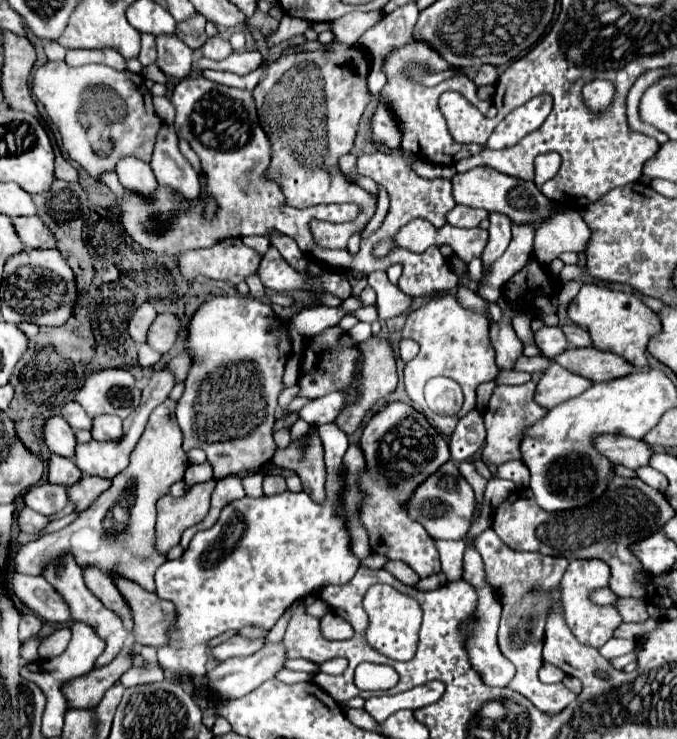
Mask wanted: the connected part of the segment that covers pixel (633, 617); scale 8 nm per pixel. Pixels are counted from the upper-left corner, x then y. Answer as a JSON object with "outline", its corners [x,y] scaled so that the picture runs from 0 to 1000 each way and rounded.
{"outline":[[[916,811],[916,816],[913,816],[913,827],[916,827],[916,832],[919,832],[922,840],[948,843],[948,840],[957,838],[951,811]]]}

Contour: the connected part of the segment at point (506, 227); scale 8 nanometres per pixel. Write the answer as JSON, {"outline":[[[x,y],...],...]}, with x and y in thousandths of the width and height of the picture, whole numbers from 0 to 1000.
{"outline":[[[724,286],[721,288],[724,294],[724,323],[721,323],[721,334],[715,340],[715,350],[712,350],[712,359],[715,359],[715,367],[721,364],[721,356],[727,356],[727,350],[736,350],[747,334],[753,332],[753,323],[756,323],[756,315],[753,315],[753,304],[756,299],[742,291],[742,288],[733,288],[733,286]]]}

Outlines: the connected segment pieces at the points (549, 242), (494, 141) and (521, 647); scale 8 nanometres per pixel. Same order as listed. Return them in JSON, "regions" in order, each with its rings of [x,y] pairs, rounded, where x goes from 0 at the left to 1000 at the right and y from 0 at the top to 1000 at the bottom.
{"regions":[[[[827,286],[806,296],[789,321],[789,342],[804,359],[812,359],[833,340],[863,342],[871,329],[871,307],[854,286]]],[[[801,126],[789,134],[783,134],[780,139],[759,147],[739,166],[739,172],[730,175],[718,199],[721,202],[747,202],[747,199],[762,196],[774,183],[792,177],[804,166],[804,161],[812,156],[812,150],[815,150],[815,131],[809,126]]],[[[721,716],[703,729],[703,743],[715,759],[718,789],[733,800],[733,808],[742,819],[742,838],[736,851],[736,876],[742,886],[759,897],[762,916],[750,924],[753,932],[771,938],[789,951],[789,916],[801,903],[801,865],[804,865],[804,843],[806,827],[812,821],[809,808],[798,800],[809,800],[821,794],[839,767],[839,756],[833,754],[809,754],[801,748],[771,748],[744,737],[736,724]]]]}

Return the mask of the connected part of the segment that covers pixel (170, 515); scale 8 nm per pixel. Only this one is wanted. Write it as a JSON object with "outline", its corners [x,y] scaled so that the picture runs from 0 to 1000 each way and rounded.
{"outline":[[[301,651],[281,659],[278,670],[254,673],[242,670],[233,675],[233,708],[230,708],[230,740],[236,748],[248,748],[266,735],[269,721],[295,708],[310,689],[310,670],[319,651]]]}

